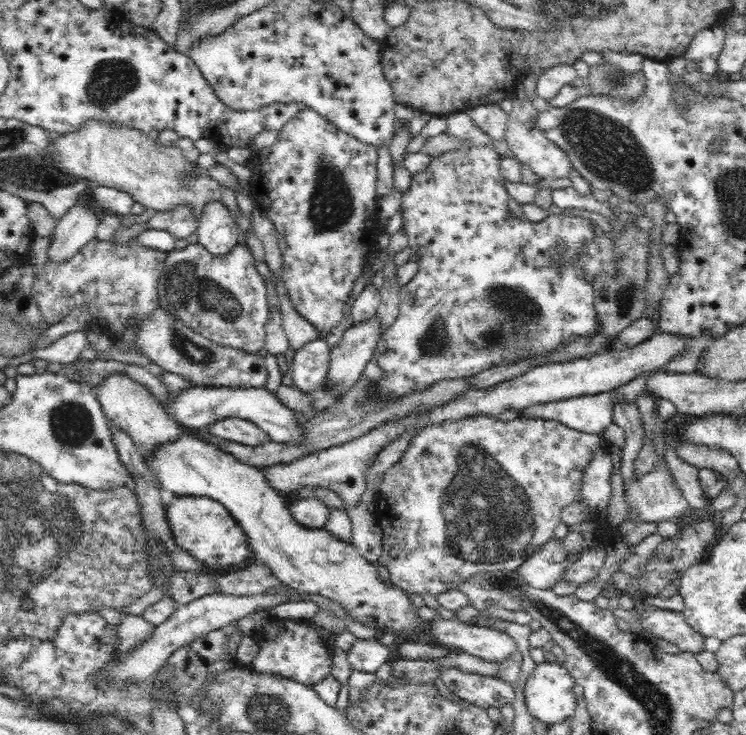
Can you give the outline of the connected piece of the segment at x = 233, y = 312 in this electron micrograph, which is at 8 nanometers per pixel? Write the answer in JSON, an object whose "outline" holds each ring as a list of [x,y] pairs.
{"outline":[[[200,243],[189,244],[182,249],[167,252],[162,274],[157,282],[159,302],[182,317],[192,328],[203,333],[208,340],[226,348],[244,351],[246,355],[257,355],[265,344],[265,326],[268,316],[268,296],[264,279],[256,269],[256,259],[246,243],[237,243],[224,253],[212,254]]]}

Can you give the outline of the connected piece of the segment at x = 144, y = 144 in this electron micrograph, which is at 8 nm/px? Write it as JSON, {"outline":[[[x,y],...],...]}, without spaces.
{"outline":[[[89,117],[78,129],[51,134],[45,156],[58,170],[86,178],[93,187],[107,186],[129,192],[136,202],[154,211],[168,210],[180,202],[187,202],[199,215],[206,200],[218,200],[221,196],[220,182],[211,179],[206,170],[202,170],[204,173],[191,187],[186,187],[182,178],[191,164],[183,158],[176,145],[167,148],[159,139],[152,140],[148,133],[110,117]]]}

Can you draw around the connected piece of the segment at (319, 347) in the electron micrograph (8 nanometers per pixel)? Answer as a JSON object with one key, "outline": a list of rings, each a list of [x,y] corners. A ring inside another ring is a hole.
{"outline":[[[326,339],[308,341],[297,350],[290,364],[283,364],[284,372],[299,391],[313,395],[320,385],[328,383],[331,367],[331,348]]]}

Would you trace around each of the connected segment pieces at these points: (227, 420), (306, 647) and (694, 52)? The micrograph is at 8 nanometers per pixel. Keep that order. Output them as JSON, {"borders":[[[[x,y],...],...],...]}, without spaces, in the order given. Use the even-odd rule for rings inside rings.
{"borders":[[[[239,416],[217,417],[208,425],[209,434],[218,439],[226,439],[237,443],[256,445],[269,438],[264,431],[251,420]]],[[[272,620],[272,624],[268,622],[263,629],[256,636],[262,647],[251,665],[260,672],[275,672],[312,688],[332,674],[332,650],[310,627],[310,620]]],[[[722,25],[700,31],[692,38],[688,50],[682,55],[686,62],[694,60],[700,68],[699,77],[717,75],[717,58],[722,50],[727,32]]]]}

